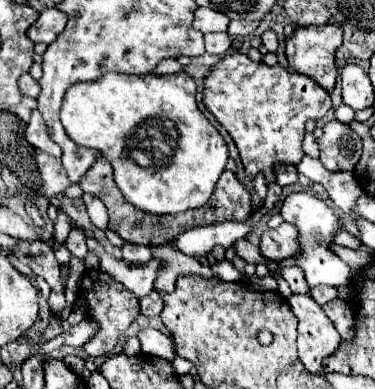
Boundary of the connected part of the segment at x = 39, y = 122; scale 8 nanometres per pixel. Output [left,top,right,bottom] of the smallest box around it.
[25,111,63,157]

